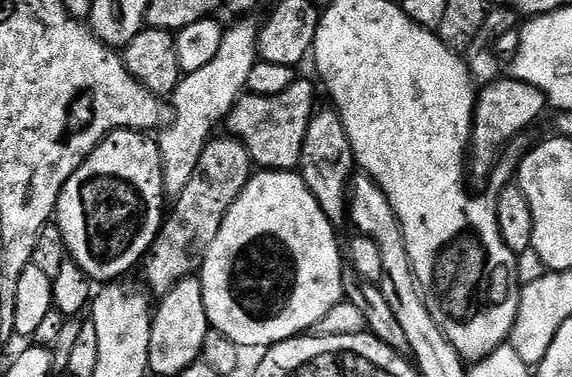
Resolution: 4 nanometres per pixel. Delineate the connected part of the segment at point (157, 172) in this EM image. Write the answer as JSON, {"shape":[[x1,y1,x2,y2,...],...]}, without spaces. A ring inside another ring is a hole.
{"shape":[[121,130,111,132,111,134,84,159,83,164,73,173,73,177,69,177,69,181,64,185,59,194,59,204,55,206,55,219,63,234,63,240,67,246,70,262,78,265,92,281,115,281,120,277,126,276,123,275,126,271,133,270,138,263,140,266,141,260,150,252,153,241,159,236,159,228,163,226,165,218,165,203,163,207,163,199,165,200,165,192,163,190,163,162,159,156,158,142,156,142,150,134,141,131]]}

